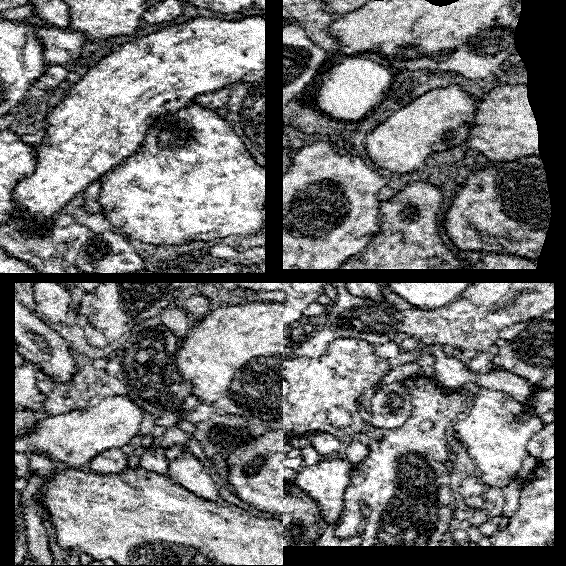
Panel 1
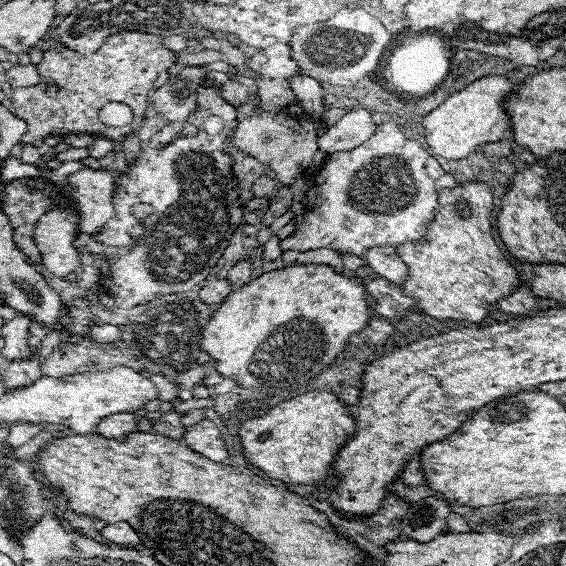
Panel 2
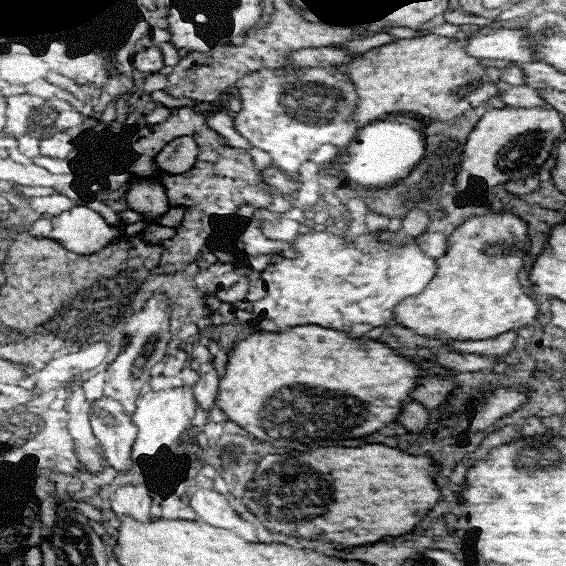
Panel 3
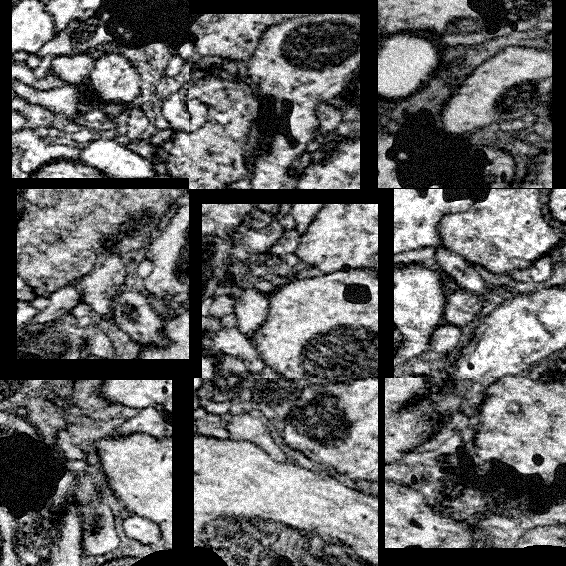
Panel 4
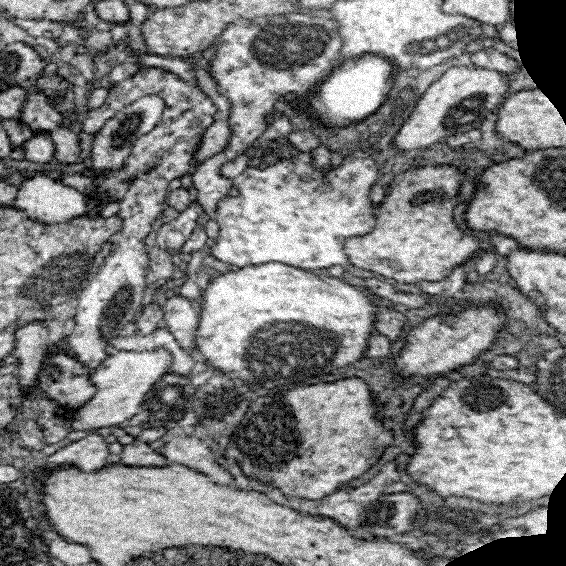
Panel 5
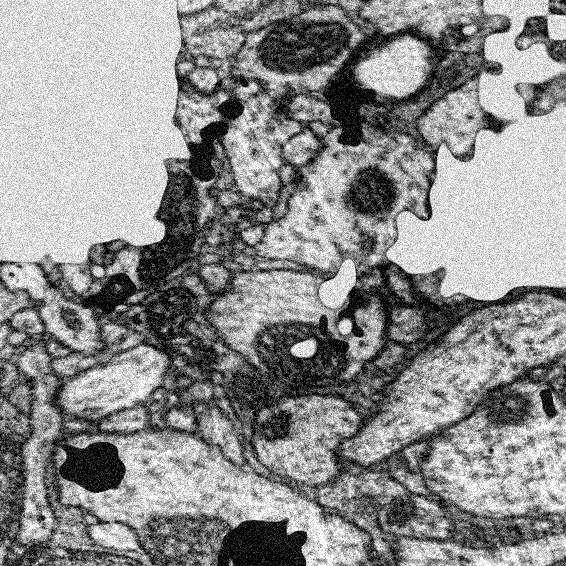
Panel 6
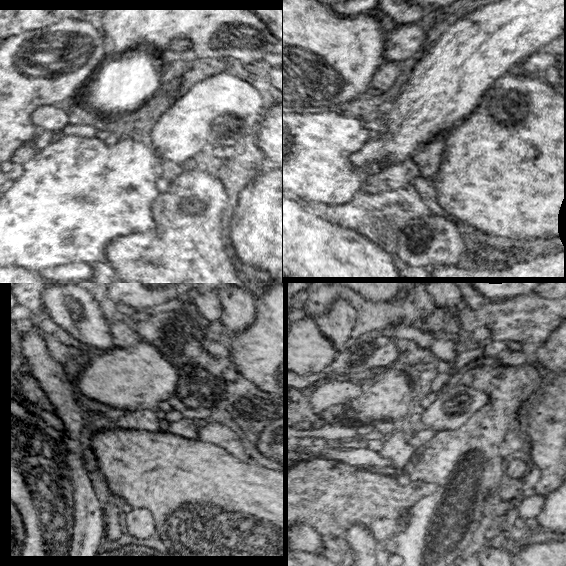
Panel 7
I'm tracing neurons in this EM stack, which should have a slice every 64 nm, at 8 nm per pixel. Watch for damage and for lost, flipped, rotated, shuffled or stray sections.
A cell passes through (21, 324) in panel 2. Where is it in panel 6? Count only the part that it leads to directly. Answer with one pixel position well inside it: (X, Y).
(36, 525)

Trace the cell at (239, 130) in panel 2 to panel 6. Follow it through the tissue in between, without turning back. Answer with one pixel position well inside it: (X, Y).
(299, 55)

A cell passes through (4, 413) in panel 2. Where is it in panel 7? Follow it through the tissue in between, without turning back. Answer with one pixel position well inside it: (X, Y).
(133, 381)

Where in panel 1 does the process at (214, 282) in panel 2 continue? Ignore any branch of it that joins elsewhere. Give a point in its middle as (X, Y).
(176, 319)

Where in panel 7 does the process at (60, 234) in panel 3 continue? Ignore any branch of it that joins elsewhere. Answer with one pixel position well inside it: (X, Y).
(363, 457)

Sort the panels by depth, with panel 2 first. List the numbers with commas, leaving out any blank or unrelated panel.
2, 1, 6, 7, 4, 5, 3

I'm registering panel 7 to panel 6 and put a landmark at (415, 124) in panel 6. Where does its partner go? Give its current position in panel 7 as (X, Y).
(143, 132)

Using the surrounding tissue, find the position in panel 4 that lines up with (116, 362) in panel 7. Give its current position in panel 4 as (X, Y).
(157, 344)

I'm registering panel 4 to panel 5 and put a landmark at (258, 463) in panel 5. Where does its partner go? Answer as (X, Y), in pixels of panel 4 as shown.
(320, 445)

